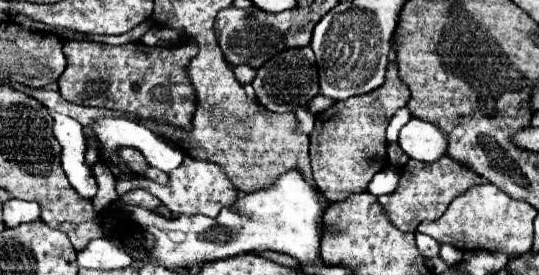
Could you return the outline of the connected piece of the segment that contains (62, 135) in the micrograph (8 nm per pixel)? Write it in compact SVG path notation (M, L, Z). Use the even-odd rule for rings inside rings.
M54 115L54 135L62 145L62 167L72 187L86 199L96 197L96 181L92 169L86 167L86 137L80 123L66 115Z

